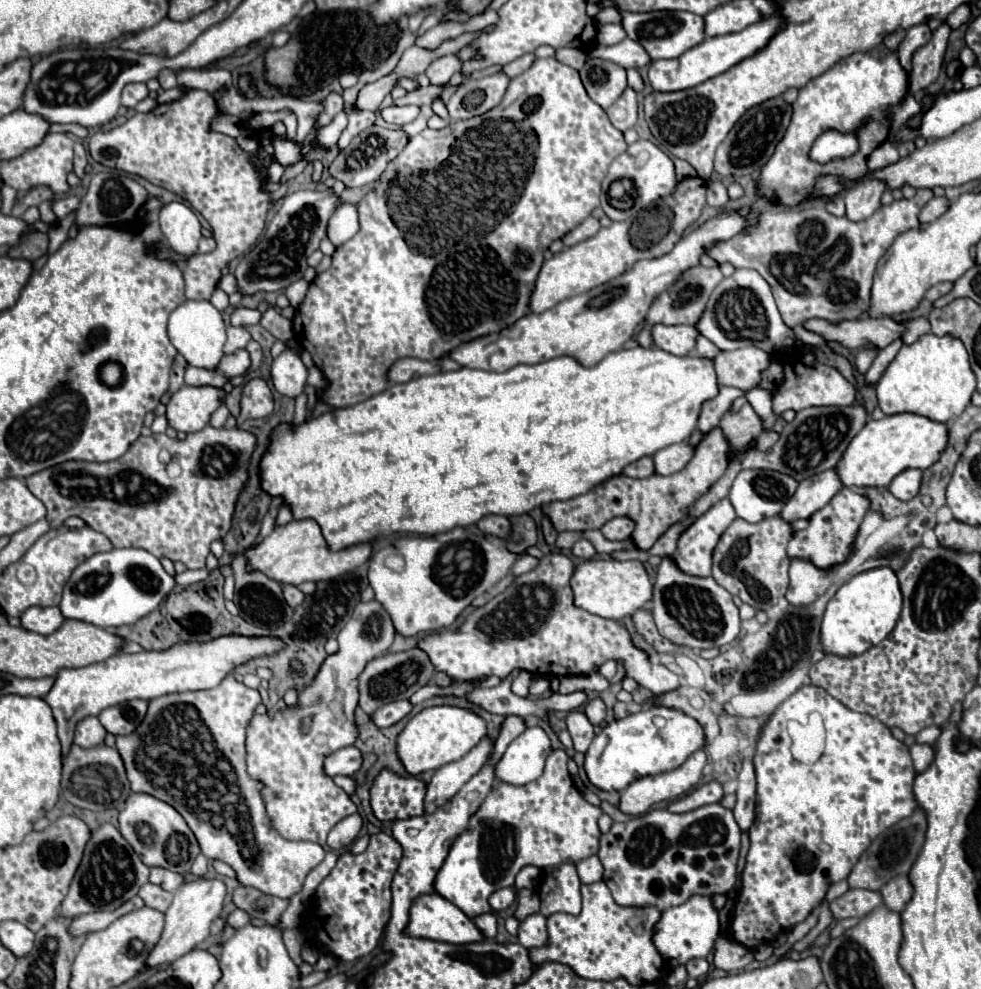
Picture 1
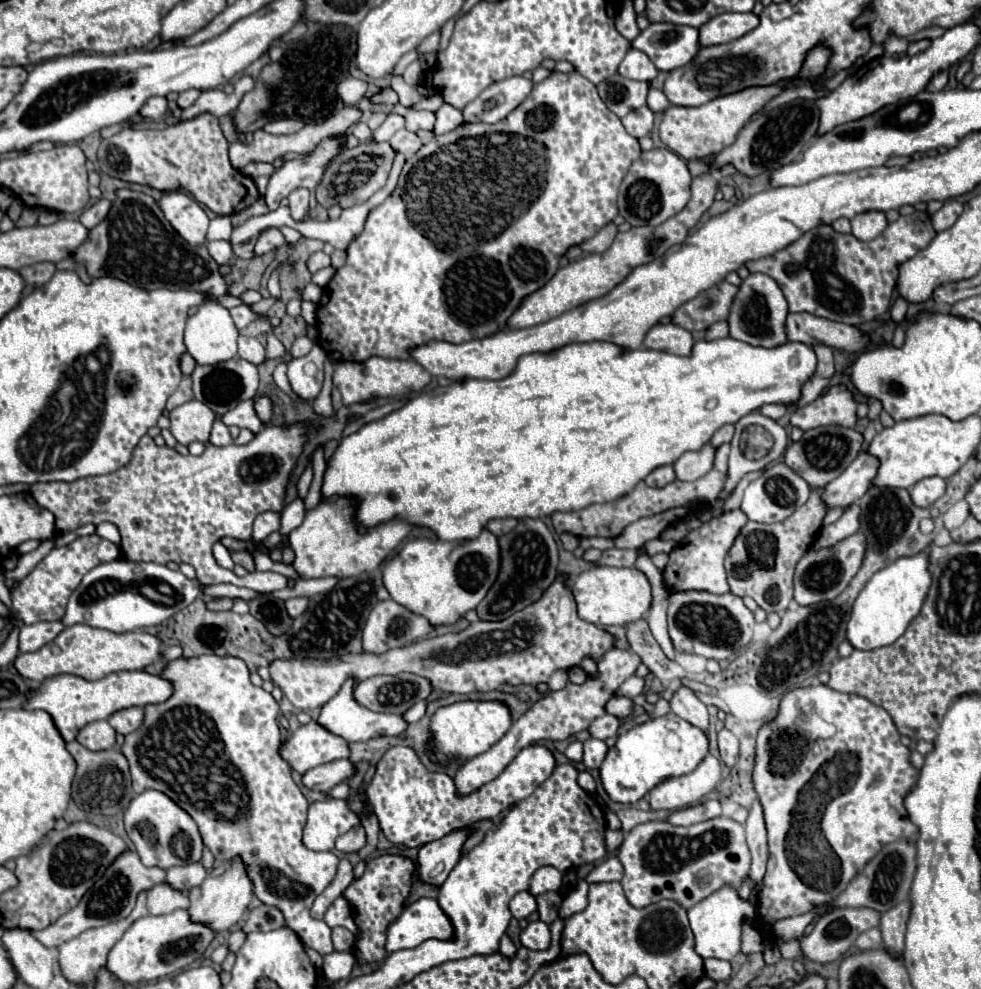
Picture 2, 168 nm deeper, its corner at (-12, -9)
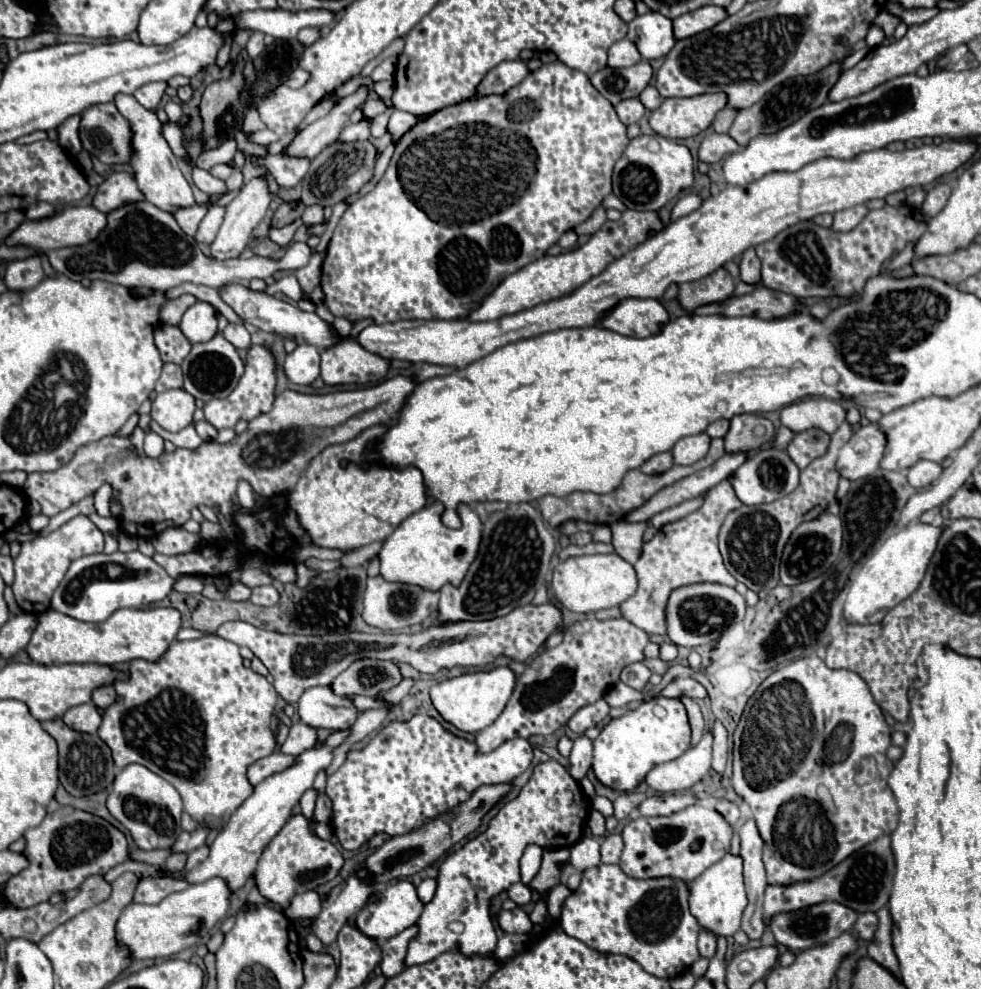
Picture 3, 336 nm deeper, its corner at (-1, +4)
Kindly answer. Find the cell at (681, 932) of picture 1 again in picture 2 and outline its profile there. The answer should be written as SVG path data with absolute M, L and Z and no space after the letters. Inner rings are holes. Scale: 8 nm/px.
M720 888L718 892L710 894L696 906L688 910L690 928L694 934L694 950L700 958L718 958L718 960L732 960L740 952L740 932L742 932L742 918L746 910L756 914L756 908L738 898L734 888Z

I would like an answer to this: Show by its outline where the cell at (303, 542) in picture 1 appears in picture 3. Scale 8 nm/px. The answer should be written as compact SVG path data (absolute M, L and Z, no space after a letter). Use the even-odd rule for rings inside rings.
M375 425L347 443L327 447L311 461L309 469L289 493L289 507L297 513L299 525L309 531L315 545L353 551L373 541L383 541L403 519L425 507L427 489L417 467L397 469L381 463L365 467L367 451L387 433L387 429L389 425ZM341 461L347 465L343 467Z

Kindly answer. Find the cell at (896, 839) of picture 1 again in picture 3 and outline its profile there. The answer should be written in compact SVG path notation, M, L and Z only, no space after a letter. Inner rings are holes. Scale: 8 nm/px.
M883 835L875 839L873 843L865 845L863 849L855 851L851 857L847 857L843 863L833 867L831 871L823 873L817 879L811 881L799 881L791 885L767 885L765 891L765 915L767 919L779 911L797 911L803 907L811 907L823 901L837 901L857 913L867 911L879 911L889 901L889 891L893 883L895 865L891 859L891 839L889 835Z

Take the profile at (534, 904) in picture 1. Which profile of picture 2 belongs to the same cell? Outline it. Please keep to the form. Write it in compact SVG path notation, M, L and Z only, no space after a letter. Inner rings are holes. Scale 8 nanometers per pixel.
M544 892L544 894L536 896L540 920L546 924L552 924L558 918L558 904L560 902L562 902L562 896L558 892Z

